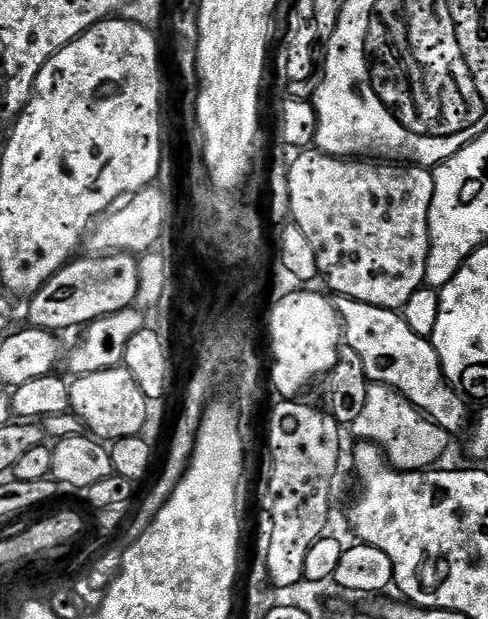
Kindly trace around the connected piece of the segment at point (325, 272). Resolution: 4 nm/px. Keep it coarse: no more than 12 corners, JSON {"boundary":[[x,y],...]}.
{"boundary":[[302,150],[292,225],[334,295],[425,286],[432,169]]}

